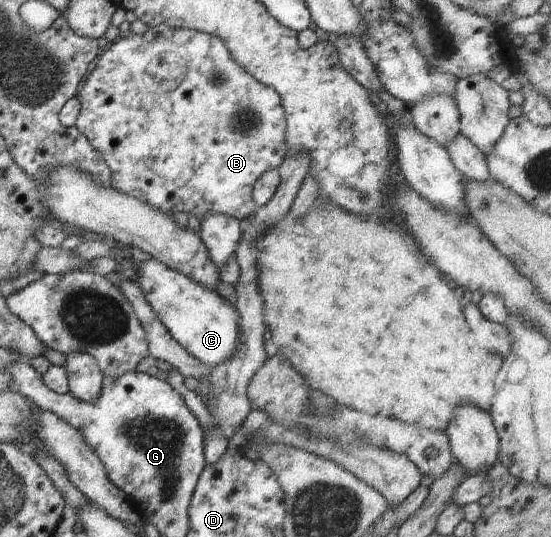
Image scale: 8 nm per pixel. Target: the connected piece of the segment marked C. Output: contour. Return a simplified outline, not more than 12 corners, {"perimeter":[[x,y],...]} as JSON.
{"perimeter":[[142,258],[137,285],[170,336],[208,369],[238,347],[216,290]]}

